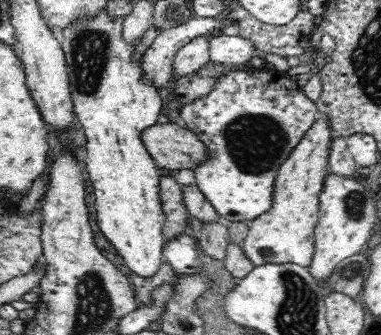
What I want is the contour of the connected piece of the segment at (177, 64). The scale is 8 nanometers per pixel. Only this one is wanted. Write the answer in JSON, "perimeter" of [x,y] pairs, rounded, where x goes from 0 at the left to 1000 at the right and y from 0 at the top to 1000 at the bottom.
{"perimeter":[[[562,101],[530,104],[496,119],[457,167],[451,185],[451,215],[483,233],[496,221],[509,221],[551,182],[549,116]]]}

